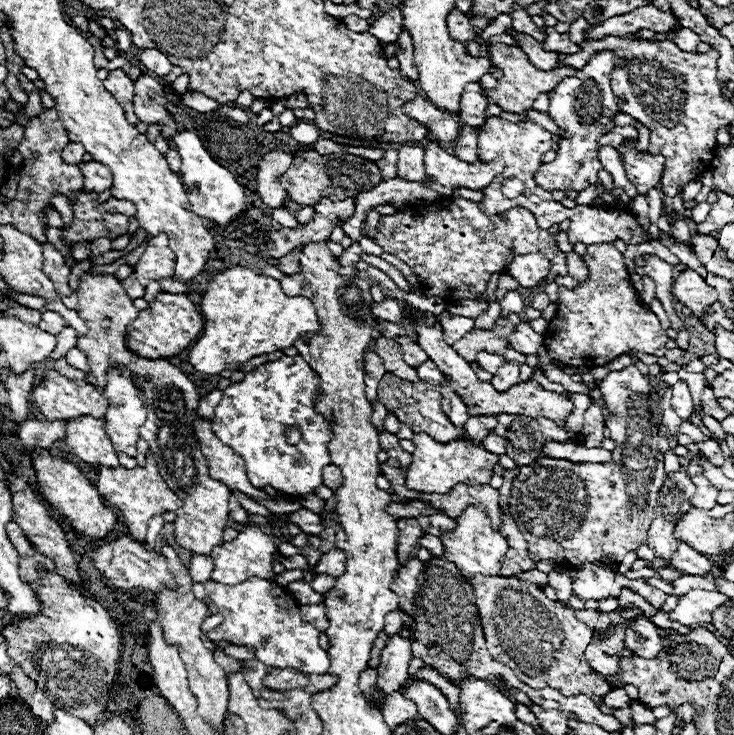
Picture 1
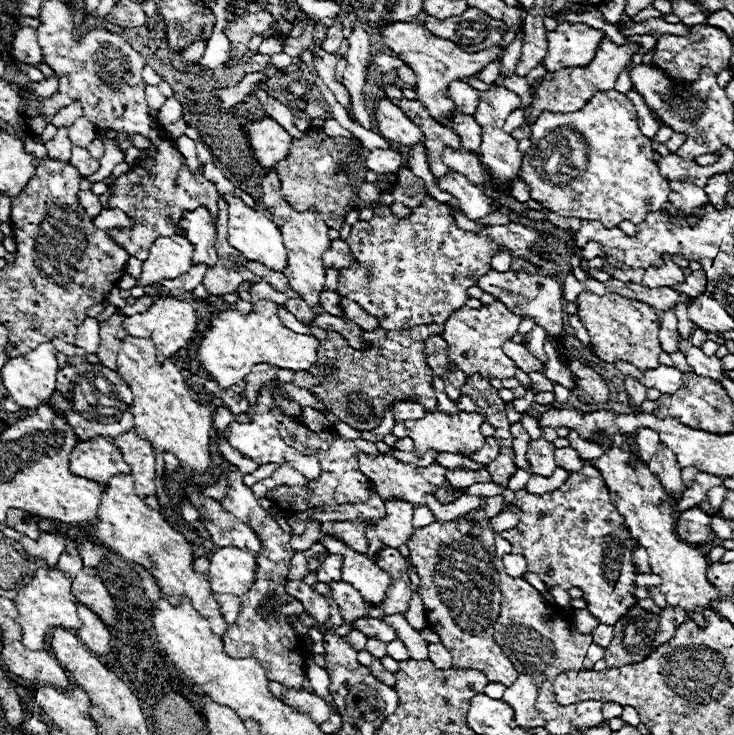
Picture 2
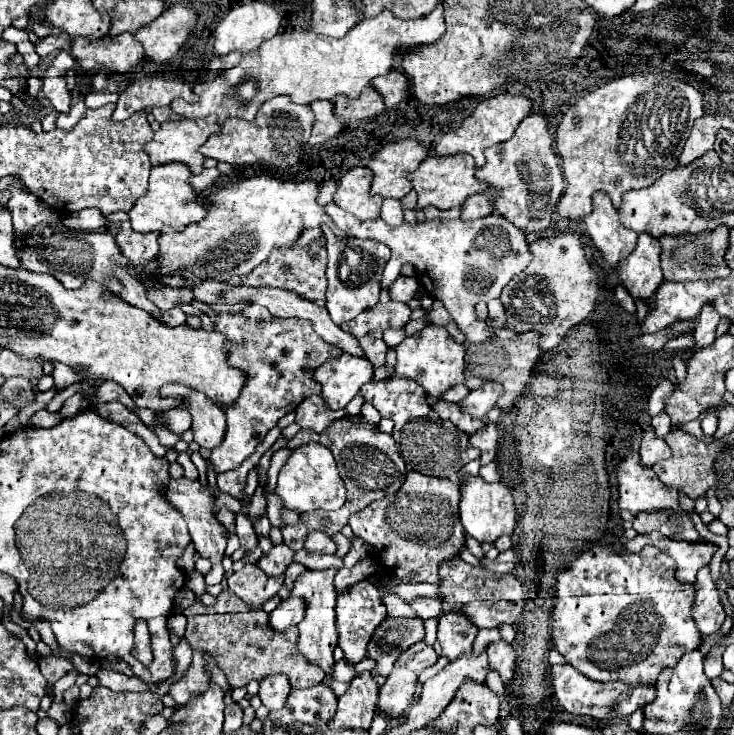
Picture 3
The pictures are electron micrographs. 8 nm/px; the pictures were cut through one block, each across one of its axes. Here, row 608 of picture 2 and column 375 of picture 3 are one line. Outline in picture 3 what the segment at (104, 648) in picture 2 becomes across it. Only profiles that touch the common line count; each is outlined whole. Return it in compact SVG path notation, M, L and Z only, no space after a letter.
M390 70L386 76L376 76L370 86L384 98L386 108L398 106L408 96L408 80L402 72Z

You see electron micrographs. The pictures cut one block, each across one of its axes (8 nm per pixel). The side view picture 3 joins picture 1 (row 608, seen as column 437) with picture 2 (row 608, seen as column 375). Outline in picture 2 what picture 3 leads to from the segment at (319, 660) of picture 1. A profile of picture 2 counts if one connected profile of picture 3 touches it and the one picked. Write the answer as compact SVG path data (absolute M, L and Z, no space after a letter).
M218 594L218 596L216 596L216 602L218 602L218 606L220 606L220 612L222 612L224 620L226 620L228 624L234 624L234 622L236 622L236 616L238 616L238 612L240 612L240 598Z

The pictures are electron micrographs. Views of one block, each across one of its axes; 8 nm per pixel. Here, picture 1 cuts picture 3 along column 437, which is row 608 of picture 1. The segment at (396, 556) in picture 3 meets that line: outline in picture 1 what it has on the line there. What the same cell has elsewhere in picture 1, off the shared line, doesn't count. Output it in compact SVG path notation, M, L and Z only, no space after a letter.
M474 576L470 584L474 588L476 608L480 614L488 652L494 660L508 664L508 668L512 668L524 684L532 688L556 688L564 696L604 696L604 692L610 692L604 678L600 674L594 674L588 660L584 660L584 650L591 643L594 631L580 622L574 614L576 610L584 608L584 601L578 596L572 594L568 606L562 606L560 602L546 598L540 586L514 576Z

